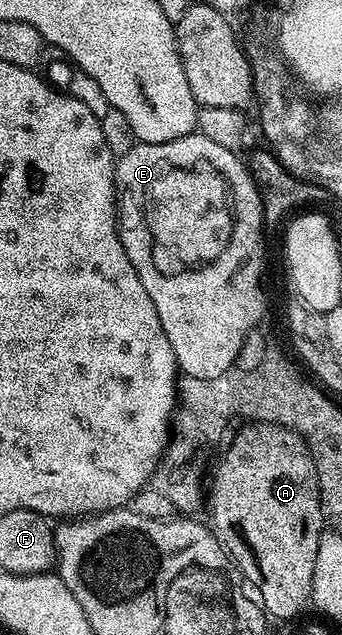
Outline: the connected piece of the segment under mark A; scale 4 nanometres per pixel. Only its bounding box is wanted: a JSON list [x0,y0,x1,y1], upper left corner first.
[208,423,324,619]

